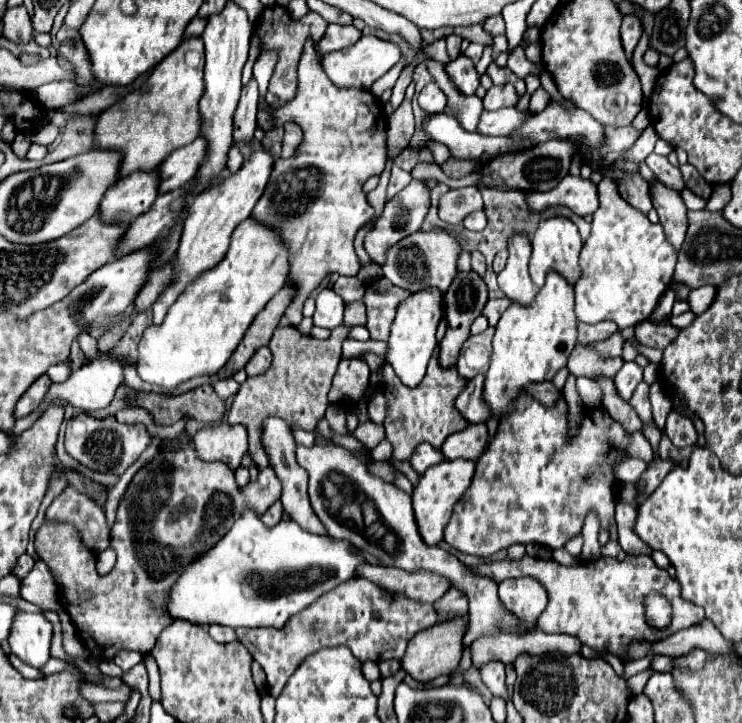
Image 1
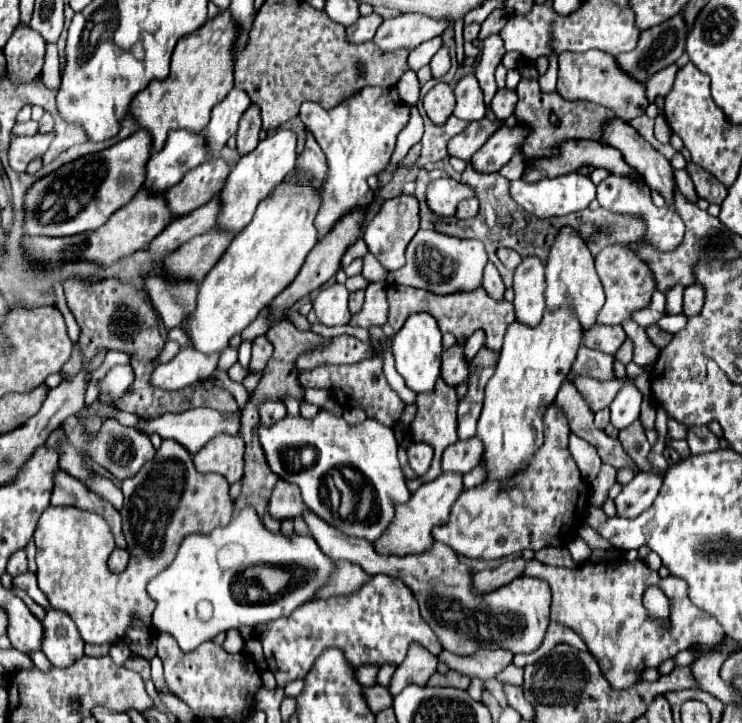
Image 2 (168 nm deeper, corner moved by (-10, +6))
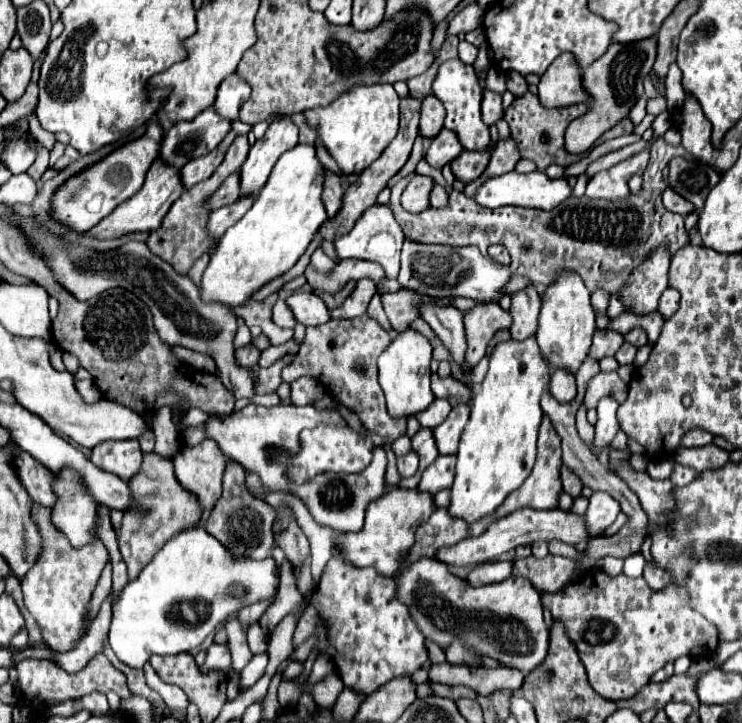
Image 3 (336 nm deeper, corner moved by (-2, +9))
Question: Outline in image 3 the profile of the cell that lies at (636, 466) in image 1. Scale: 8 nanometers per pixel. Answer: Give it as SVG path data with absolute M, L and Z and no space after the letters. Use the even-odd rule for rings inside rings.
M650 461L646 473L648 473L650 477L654 477L654 479L668 479L670 473L672 473L672 465L670 465L670 461L666 461L666 463L664 463L664 461L662 461L662 463Z

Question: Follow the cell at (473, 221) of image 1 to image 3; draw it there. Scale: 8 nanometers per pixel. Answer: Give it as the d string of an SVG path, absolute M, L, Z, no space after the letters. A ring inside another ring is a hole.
M434 185L432 191L432 207L446 207L448 205L448 191L440 185Z

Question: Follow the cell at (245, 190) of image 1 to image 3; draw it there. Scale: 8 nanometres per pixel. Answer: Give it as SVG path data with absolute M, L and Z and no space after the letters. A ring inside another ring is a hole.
M288 117L272 121L264 137L250 147L248 159L240 169L240 197L258 193L266 185L280 155L290 147L296 147L296 143L298 127Z

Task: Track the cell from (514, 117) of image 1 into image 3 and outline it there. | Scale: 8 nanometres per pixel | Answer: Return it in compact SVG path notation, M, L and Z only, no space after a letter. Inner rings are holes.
M442 129L436 139L432 141L428 153L426 153L426 161L436 167L436 169L442 169L446 163L454 161L456 155L462 153L462 145L460 145L460 139L454 131L450 129Z

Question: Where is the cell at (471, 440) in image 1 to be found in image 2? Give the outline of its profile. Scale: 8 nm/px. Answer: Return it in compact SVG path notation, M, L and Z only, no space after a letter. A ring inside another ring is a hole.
M470 438L466 442L456 442L446 448L442 456L442 472L458 472L468 474L480 464L482 442L478 438Z

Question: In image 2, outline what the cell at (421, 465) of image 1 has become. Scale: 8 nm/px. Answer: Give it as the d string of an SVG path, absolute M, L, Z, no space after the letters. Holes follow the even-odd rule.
M418 442L410 444L408 462L410 462L410 468L416 472L416 476L422 476L428 472L430 462L432 462L432 452L434 450L430 450L430 446L426 444L418 444Z

